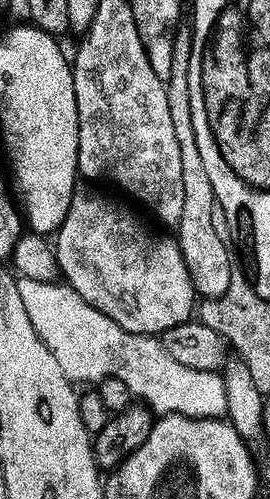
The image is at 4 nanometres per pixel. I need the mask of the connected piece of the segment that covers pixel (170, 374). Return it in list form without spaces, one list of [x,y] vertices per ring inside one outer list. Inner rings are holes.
[[[20,279],[18,285],[21,303],[25,305],[25,314],[29,314],[29,322],[33,326],[33,330],[37,330],[41,342],[45,342],[45,346],[49,346],[49,354],[53,354],[53,358],[57,358],[57,366],[61,366],[68,381],[79,385],[87,384],[90,380],[92,382],[105,380],[109,376],[123,380],[125,386],[131,391],[132,397],[159,416],[189,416],[192,420],[213,420],[226,413],[225,386],[222,375],[218,371],[206,372],[181,366],[160,346],[154,349],[155,352],[150,352],[143,345],[146,343],[144,343],[145,338],[141,334],[121,330],[121,326],[117,326],[117,322],[113,322],[113,318],[109,318],[105,314],[101,314],[101,310],[89,306],[89,302],[85,302],[81,298],[81,294],[74,292],[65,282],[51,283]],[[127,371],[135,372],[135,377],[131,377]]]

